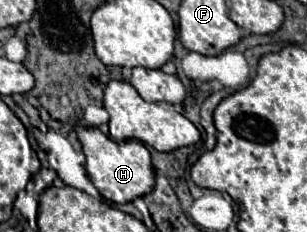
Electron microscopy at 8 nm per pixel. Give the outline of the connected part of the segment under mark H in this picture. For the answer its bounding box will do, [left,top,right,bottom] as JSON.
[75,126,155,204]

